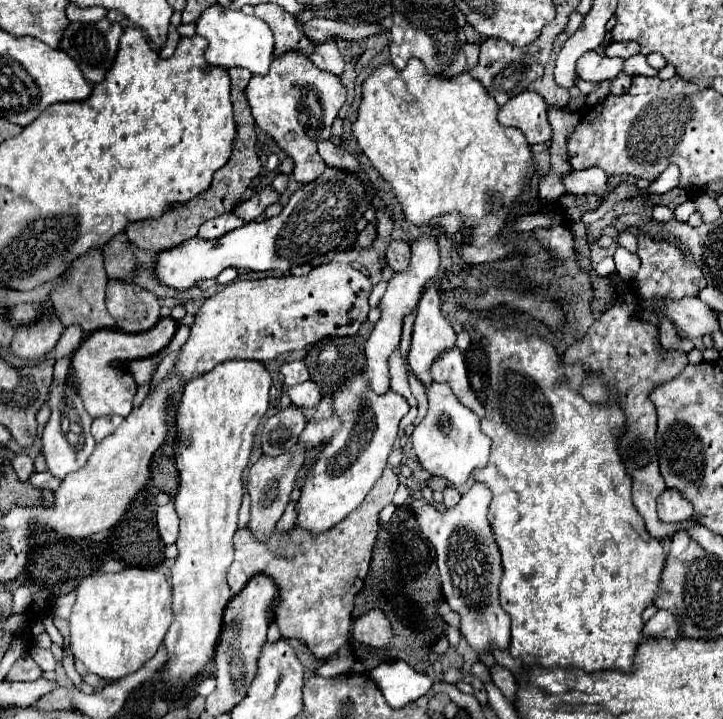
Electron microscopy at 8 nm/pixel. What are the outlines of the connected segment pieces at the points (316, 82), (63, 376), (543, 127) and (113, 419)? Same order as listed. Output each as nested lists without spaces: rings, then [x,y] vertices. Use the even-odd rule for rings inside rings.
[[[288,50],[280,56],[274,56],[266,76],[250,78],[246,86],[246,100],[258,128],[272,136],[276,144],[294,160],[292,176],[296,182],[308,184],[318,178],[326,164],[316,152],[316,142],[332,136],[330,126],[346,100],[346,90],[340,84],[340,78],[320,70],[298,50]]]
[[[66,357],[55,362],[53,378],[56,382],[64,384],[66,382],[71,367],[71,358]]]
[[[522,92],[512,98],[498,112],[498,122],[502,126],[520,128],[528,140],[528,144],[544,144],[552,136],[552,128],[548,122],[548,106],[544,98],[536,92]]]
[[[106,416],[106,418],[96,418],[92,422],[92,436],[96,442],[102,442],[106,436],[110,436],[122,422],[122,416]]]

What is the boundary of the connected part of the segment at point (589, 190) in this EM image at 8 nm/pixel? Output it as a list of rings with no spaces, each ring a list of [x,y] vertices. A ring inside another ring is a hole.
[[[596,168],[572,170],[562,176],[562,184],[570,194],[610,194],[610,190],[606,190],[608,176]]]

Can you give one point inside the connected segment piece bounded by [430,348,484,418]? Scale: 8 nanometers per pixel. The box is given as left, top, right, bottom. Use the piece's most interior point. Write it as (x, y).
(449, 367)

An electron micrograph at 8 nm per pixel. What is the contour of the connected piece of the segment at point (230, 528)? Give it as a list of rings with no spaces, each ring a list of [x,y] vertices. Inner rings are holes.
[[[228,360],[214,370],[190,380],[182,394],[182,404],[176,412],[176,468],[180,474],[178,492],[174,496],[176,514],[180,518],[180,532],[176,540],[178,556],[172,566],[172,592],[174,592],[174,622],[162,642],[168,652],[166,664],[158,670],[158,692],[176,700],[184,688],[214,660],[214,650],[222,630],[224,608],[232,600],[226,580],[232,562],[232,536],[238,530],[238,510],[242,502],[242,472],[254,444],[256,428],[270,404],[272,378],[264,364],[254,360]]]

